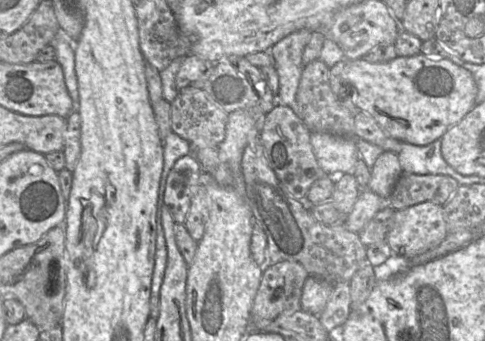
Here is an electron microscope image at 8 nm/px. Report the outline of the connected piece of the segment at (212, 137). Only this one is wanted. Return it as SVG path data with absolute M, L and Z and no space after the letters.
M203 89L180 90L171 102L171 131L196 149L217 147L225 139L228 115Z

